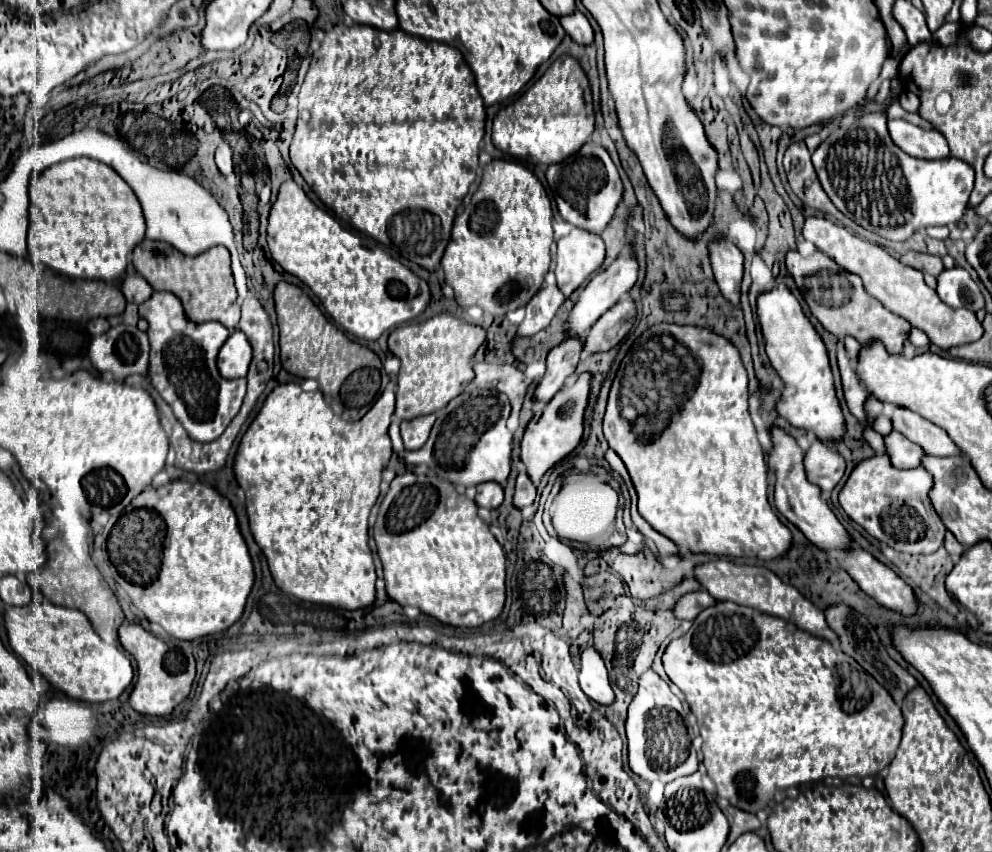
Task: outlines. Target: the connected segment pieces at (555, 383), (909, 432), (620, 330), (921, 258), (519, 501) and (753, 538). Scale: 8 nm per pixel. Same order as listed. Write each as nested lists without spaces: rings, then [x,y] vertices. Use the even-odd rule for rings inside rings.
[[[568,338],[550,350],[546,362],[546,374],[534,390],[534,398],[540,402],[550,402],[550,398],[564,386],[564,380],[576,370],[582,352],[582,342],[578,338]]]
[[[900,408],[900,416],[892,416],[892,426],[894,430],[900,430],[900,434],[904,434],[908,440],[918,444],[928,456],[948,458],[962,454],[962,450],[950,440],[944,430],[920,418],[918,414],[912,414],[910,410]]]
[[[630,298],[620,300],[604,318],[600,318],[584,338],[584,350],[590,354],[606,352],[618,346],[634,326],[634,302]]]
[[[906,252],[902,256],[902,262],[912,266],[912,268],[918,268],[920,272],[924,274],[932,274],[932,276],[938,276],[944,266],[942,266],[942,260],[940,256],[932,256],[932,254],[920,254],[920,252]]]
[[[520,472],[518,478],[516,478],[516,492],[514,492],[512,504],[514,504],[518,510],[522,510],[522,508],[530,506],[530,504],[534,502],[534,498],[536,498],[536,488],[534,488],[534,484],[532,484],[530,478],[526,476],[526,472]]]
[[[656,324],[650,326],[646,332],[642,332],[634,344],[630,346],[626,358],[620,362],[620,368],[612,380],[612,388],[608,394],[606,414],[604,414],[604,436],[610,444],[610,448],[622,458],[626,464],[634,488],[638,492],[638,512],[644,520],[648,520],[654,530],[670,538],[680,548],[690,548],[692,552],[708,552],[718,556],[750,556],[760,560],[774,560],[782,556],[792,542],[790,530],[778,520],[778,516],[772,512],[768,504],[768,466],[764,460],[764,450],[756,438],[756,430],[748,412],[748,376],[746,368],[742,366],[740,354],[734,348],[732,342],[728,342],[724,336],[718,336],[706,328],[698,326],[680,326],[680,324]]]

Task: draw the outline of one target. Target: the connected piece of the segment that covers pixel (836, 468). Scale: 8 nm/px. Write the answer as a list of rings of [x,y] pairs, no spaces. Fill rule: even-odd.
[[[814,438],[804,454],[804,466],[808,480],[820,486],[824,492],[832,492],[846,470],[846,462],[838,452],[832,452],[822,440]]]

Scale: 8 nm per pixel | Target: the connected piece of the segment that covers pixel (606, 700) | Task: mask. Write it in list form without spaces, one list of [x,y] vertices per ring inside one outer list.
[[[586,648],[582,652],[580,688],[590,700],[594,700],[598,704],[612,704],[614,702],[614,690],[608,680],[608,670],[604,666],[602,656],[594,648]]]

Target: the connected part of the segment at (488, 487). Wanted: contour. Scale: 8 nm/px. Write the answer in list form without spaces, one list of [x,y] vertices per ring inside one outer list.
[[[488,482],[488,484],[480,484],[480,486],[476,486],[476,504],[480,506],[480,508],[488,508],[488,510],[492,510],[492,508],[498,508],[500,504],[502,504],[502,500],[504,500],[504,490],[502,490],[502,486],[500,484],[496,484],[496,482]]]

